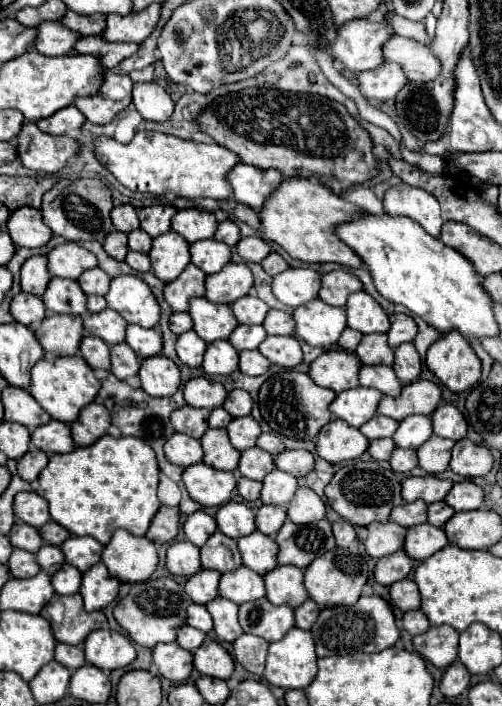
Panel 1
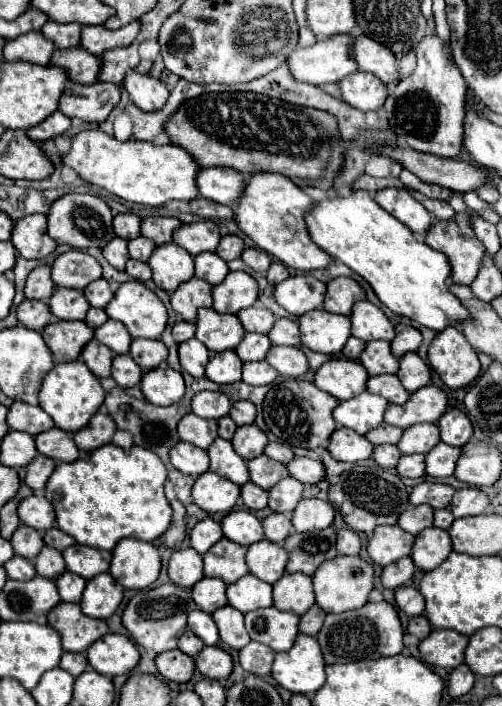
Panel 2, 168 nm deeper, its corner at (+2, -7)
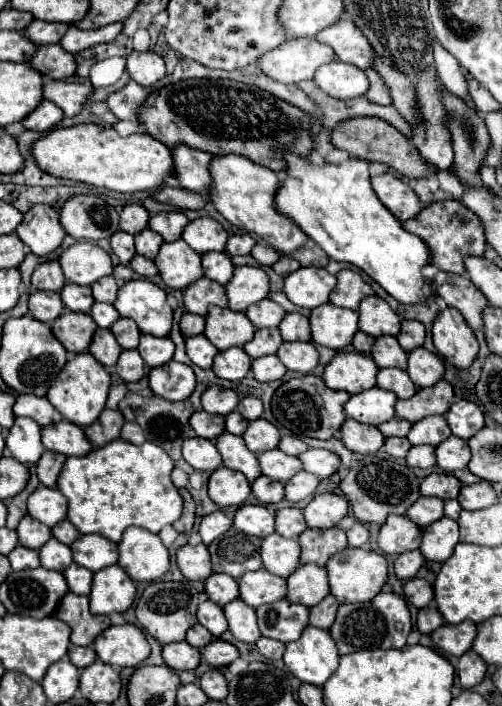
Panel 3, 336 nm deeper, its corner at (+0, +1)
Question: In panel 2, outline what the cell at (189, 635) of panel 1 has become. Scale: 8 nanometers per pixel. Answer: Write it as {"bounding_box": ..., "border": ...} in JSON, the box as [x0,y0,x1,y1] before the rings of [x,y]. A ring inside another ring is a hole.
{"bounding_box":[179,630,203,656],"border":[[[187,630],[181,638],[179,638],[179,648],[185,652],[185,654],[189,654],[189,656],[197,656],[201,650],[203,650],[203,640],[201,638],[197,638],[191,630]]]}

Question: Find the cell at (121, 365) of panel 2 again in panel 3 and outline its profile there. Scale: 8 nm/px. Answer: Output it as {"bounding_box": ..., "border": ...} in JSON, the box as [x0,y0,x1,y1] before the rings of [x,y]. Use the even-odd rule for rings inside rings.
{"bounding_box":[115,350,145,382],"border":[[[123,350],[117,360],[115,372],[125,382],[139,382],[145,376],[145,362],[137,350]]]}

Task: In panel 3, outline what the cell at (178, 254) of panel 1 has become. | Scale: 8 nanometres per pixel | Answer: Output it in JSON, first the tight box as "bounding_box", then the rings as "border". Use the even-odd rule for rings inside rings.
{"bounding_box":[155,240,203,290],"border":[[[185,240],[165,242],[155,256],[155,266],[159,268],[163,282],[177,290],[187,288],[203,276],[201,256]]]}

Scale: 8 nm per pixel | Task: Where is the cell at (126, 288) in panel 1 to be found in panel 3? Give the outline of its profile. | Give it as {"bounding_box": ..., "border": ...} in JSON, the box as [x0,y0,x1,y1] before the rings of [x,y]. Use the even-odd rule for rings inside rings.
{"bounding_box":[113,278,173,336],"border":[[[145,278],[125,282],[113,306],[121,316],[135,320],[143,334],[167,336],[171,330],[173,310],[167,304],[165,290]]]}

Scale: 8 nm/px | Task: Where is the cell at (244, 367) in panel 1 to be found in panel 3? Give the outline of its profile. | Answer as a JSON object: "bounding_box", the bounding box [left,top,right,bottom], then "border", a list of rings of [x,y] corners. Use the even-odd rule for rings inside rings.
{"bounding_box":[251,354,287,382],"border":[[[271,354],[267,358],[255,358],[251,364],[251,374],[259,382],[273,382],[281,380],[287,374],[287,368],[281,364],[281,360]]]}

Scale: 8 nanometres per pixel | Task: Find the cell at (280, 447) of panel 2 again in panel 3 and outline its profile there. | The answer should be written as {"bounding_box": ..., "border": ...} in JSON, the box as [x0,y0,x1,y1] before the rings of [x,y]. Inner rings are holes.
{"bounding_box":[279,436,307,456],"border":[[[285,436],[281,438],[279,442],[279,450],[283,450],[285,454],[291,454],[291,456],[299,456],[307,450],[307,444],[301,440],[301,438],[295,438],[295,436]]]}

